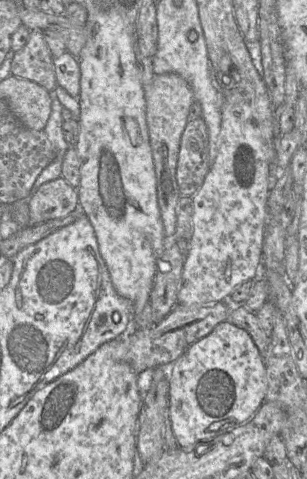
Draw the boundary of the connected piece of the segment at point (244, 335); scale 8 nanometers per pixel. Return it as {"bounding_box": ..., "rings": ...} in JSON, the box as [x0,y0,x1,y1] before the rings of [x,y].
{"bounding_box":[169,320,266,451],"rings":[[[230,320],[223,321],[205,337],[190,345],[169,369],[169,417],[177,447],[192,451],[197,443],[210,442],[250,420],[266,401],[264,358],[250,334]]]}

